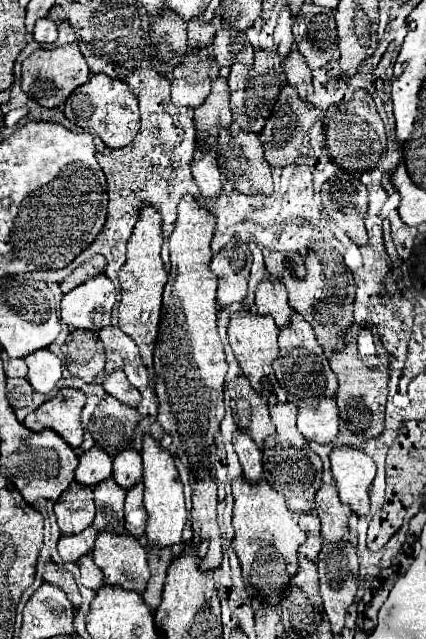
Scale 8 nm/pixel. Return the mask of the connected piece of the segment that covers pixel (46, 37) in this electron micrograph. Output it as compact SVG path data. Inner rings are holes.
M49 17L39 19L39 21L35 23L33 37L35 37L35 41L45 43L45 45L55 43L55 39L57 39L57 27L55 27L55 23L53 23Z

